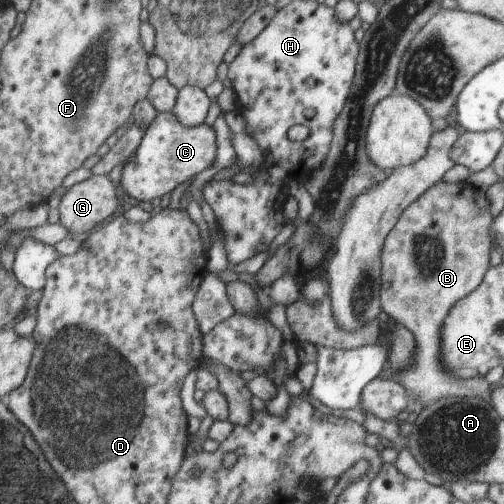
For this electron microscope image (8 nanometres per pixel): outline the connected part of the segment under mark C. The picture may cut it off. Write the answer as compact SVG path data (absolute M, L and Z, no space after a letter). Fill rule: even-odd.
M172 112L158 113L143 134L142 141L122 170L121 185L124 193L142 202L162 198L171 193L184 180L192 179L214 163L214 132L206 123L184 128Z

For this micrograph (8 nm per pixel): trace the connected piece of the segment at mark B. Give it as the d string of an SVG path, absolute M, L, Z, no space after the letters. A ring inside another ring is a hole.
M441 181L400 214L383 246L379 291L382 312L410 328L415 352L411 365L399 371L386 368L382 376L398 382L423 405L447 397L478 397L488 386L486 378L462 379L447 371L442 359L442 329L451 310L479 289L490 270L490 222L492 214L482 190L466 181L454 184Z

